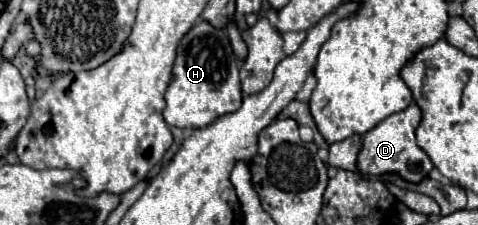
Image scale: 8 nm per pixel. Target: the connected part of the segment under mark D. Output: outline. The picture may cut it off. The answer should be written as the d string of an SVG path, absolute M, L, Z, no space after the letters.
M412 103L408 109L386 117L382 123L378 123L374 129L370 129L362 137L364 147L358 155L358 171L362 175L376 175L376 177L382 173L398 173L406 181L414 181L414 183L428 177L428 173L434 165L432 165L430 157L418 147L416 135L414 135L420 121L422 121L422 111L416 103Z

